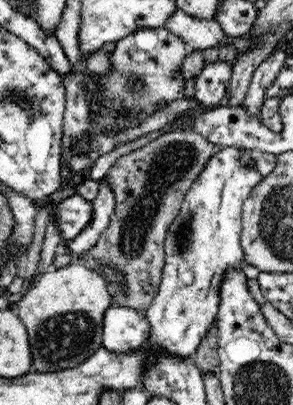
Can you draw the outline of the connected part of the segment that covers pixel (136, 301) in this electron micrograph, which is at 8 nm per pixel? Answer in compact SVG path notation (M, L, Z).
M186 128L160 135L145 146L115 160L104 179L112 187L115 210L98 243L83 256L82 263L102 276L104 268L124 274L124 288L106 282L113 302L136 310L148 310L159 286L165 266L165 239L183 198L212 156L215 144L202 134Z

